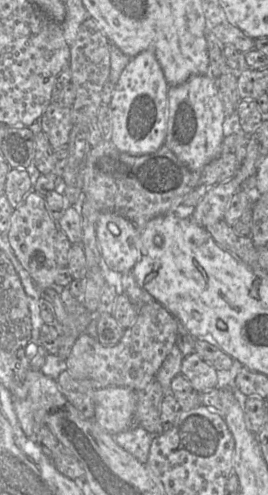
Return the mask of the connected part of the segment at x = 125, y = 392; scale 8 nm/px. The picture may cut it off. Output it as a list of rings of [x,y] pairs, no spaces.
[[[121,386],[97,389],[94,393],[93,420],[107,433],[115,436],[124,431],[137,405],[137,391]]]

